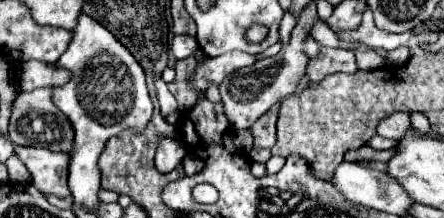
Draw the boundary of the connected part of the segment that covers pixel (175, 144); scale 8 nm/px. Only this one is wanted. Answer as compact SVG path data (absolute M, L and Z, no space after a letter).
M161 139L155 155L155 167L159 173L171 173L185 157L185 147L175 139Z

